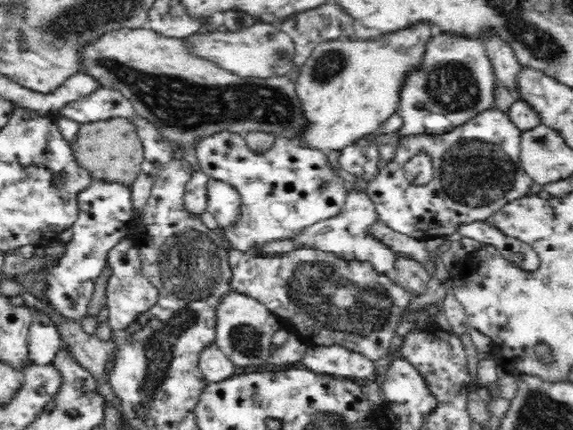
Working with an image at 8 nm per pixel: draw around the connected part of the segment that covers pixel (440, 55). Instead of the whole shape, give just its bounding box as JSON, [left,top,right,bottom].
[372,32,496,161]

